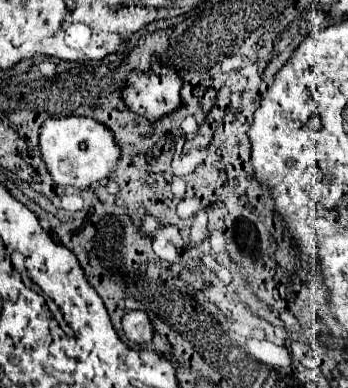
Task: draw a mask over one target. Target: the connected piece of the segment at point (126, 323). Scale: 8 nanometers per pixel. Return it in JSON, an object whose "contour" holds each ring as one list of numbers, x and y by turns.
{"contour":[[127,311,127,315,123,315,123,333,131,343,137,345,145,345,151,343,151,319,147,319,147,315,143,315,143,311]]}

